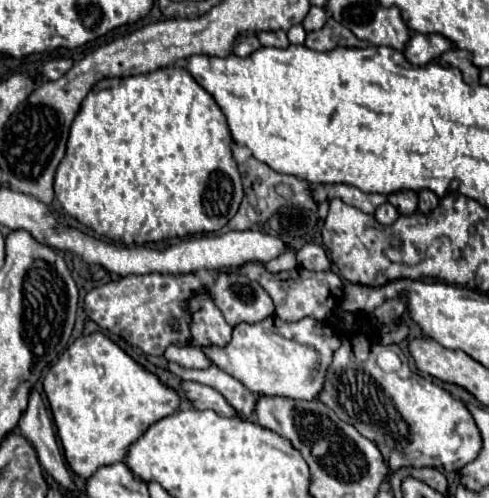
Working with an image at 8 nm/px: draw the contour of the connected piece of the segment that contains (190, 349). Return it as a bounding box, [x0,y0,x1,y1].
[165,344,211,368]

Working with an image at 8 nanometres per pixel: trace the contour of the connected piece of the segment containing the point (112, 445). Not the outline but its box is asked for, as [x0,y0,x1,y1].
[43,332,179,480]

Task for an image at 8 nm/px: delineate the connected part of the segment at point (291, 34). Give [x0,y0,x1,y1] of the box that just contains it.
[287,24,307,45]

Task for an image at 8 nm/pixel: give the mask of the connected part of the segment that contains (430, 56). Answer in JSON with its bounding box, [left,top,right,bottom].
[405,34,453,64]

